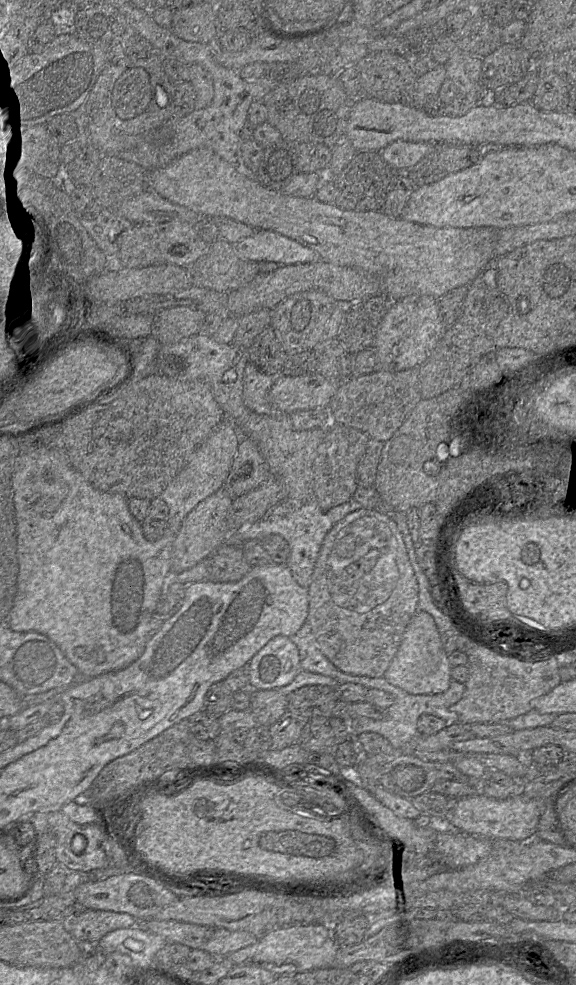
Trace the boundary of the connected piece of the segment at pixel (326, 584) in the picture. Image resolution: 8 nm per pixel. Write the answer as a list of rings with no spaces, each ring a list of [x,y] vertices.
[[[360,508],[349,513],[339,521],[324,538],[312,574],[312,582],[308,587],[309,610],[306,622],[311,626],[319,649],[336,668],[344,673],[355,676],[383,677],[398,651],[409,621],[418,611],[418,593],[419,588],[416,575],[410,563],[402,534],[398,530],[396,523],[389,516],[378,510]]]

